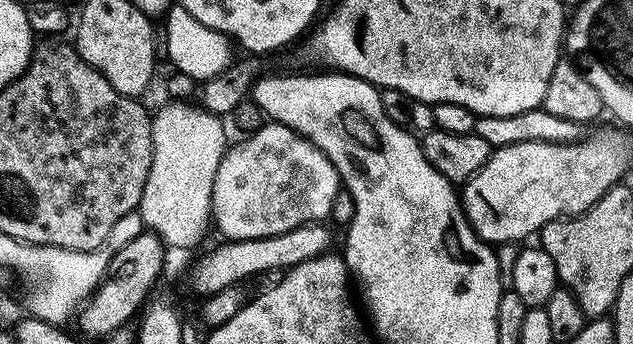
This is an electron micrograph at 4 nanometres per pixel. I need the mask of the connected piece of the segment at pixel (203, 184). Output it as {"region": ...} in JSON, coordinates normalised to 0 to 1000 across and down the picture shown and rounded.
{"region":[[[289,291],[262,297],[240,334],[242,459],[216,616],[224,654],[250,677],[269,724],[299,727],[319,698],[327,663],[332,666],[336,529],[341,523],[343,483],[362,424],[362,404],[359,407],[354,346],[348,334],[335,331],[314,308],[305,314]]]}

